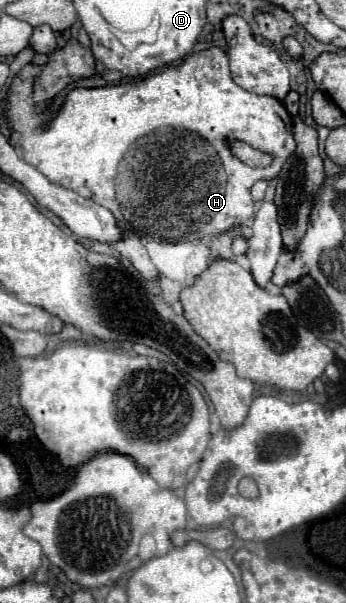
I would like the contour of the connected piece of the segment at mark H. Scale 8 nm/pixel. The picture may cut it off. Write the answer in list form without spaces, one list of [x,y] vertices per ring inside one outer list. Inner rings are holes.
[[[218,47],[192,53],[184,59],[184,63],[176,67],[166,67],[162,69],[162,73],[148,75],[140,81],[94,87],[94,89],[76,87],[66,95],[64,105],[60,107],[60,111],[48,123],[46,129],[30,133],[30,135],[22,135],[20,139],[22,159],[34,165],[52,183],[62,185],[70,191],[76,191],[82,197],[88,197],[104,205],[106,209],[114,213],[114,217],[126,231],[140,237],[152,237],[158,241],[200,241],[206,235],[224,233],[230,227],[242,225],[248,219],[252,219],[254,215],[254,201],[250,195],[252,185],[260,179],[270,181],[278,177],[288,155],[292,155],[295,149],[296,143],[294,143],[290,127],[276,113],[276,99],[268,95],[250,93],[242,89],[240,85],[236,85],[230,77],[228,55]],[[150,133],[152,135],[158,133],[160,171],[156,161],[154,175],[152,175],[152,191],[148,191],[148,197],[146,197],[146,209],[126,219],[116,201],[116,191],[114,191],[116,171],[126,149],[134,141]],[[234,141],[244,141],[260,151],[272,153],[276,159],[272,161],[272,165],[264,169],[252,169],[232,155],[230,143]]]

